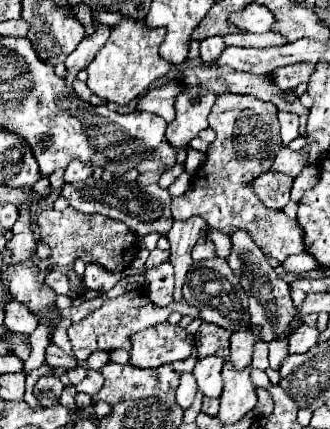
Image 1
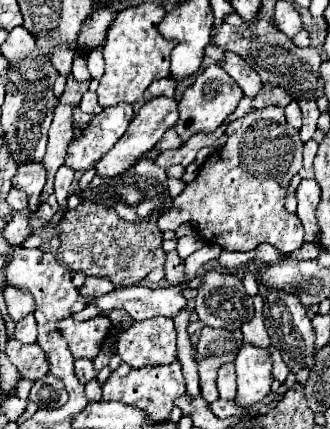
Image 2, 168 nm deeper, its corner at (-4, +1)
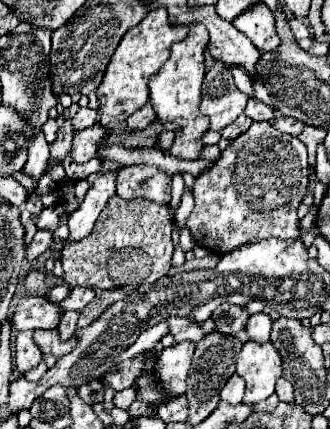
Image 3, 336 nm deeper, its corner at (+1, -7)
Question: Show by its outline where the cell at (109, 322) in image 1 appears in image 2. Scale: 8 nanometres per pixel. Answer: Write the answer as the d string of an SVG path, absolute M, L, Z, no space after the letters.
M106 314L90 318L86 322L68 318L60 322L60 330L64 332L64 338L68 340L68 348L74 354L74 358L94 360L100 352L100 346L112 332L112 322Z

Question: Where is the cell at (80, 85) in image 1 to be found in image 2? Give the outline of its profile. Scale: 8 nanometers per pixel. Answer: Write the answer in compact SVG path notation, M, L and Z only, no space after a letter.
M84 92L82 94L82 100L80 100L80 108L84 110L84 112L88 112L88 114L100 114L104 108L98 104L98 100L96 100L96 94L94 92Z

